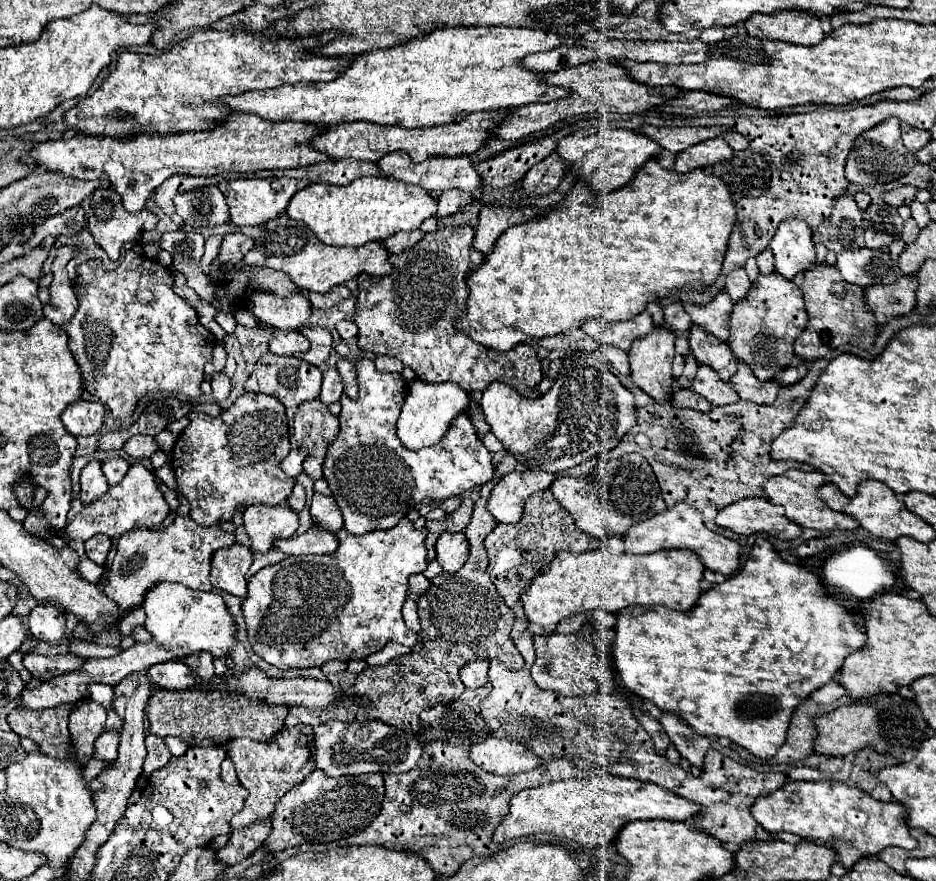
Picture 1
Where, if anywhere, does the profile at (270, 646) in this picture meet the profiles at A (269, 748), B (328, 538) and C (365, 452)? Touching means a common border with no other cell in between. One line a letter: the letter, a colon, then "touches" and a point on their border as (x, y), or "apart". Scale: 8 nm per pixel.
A: apart
B: touches (319, 554)
C: touches (374, 529)

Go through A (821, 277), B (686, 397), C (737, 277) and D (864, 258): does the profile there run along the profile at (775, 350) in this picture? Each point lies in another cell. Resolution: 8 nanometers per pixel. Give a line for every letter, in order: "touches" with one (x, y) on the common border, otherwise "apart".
A: touches (806, 323)
B: apart
C: touches (746, 295)
D: apart

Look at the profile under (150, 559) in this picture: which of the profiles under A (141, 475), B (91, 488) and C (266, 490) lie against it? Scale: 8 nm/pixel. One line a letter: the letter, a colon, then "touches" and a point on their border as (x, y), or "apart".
A: touches (134, 529)
B: apart
C: touches (201, 524)

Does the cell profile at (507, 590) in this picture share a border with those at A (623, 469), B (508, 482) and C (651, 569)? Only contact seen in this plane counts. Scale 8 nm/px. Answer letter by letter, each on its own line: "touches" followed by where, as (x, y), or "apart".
A: touches (572, 517)
B: touches (523, 507)
C: touches (553, 558)

